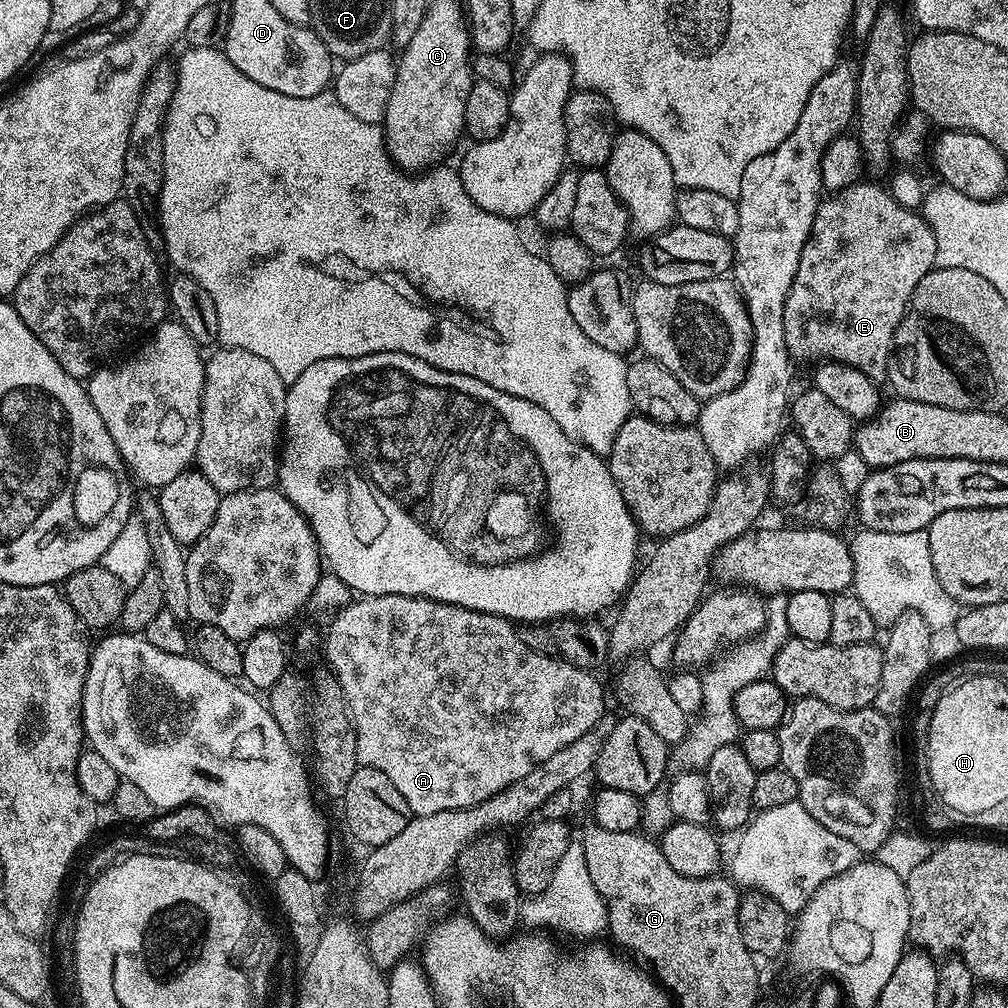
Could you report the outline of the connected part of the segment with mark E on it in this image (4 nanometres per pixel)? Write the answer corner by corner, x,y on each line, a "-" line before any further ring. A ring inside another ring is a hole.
864,183
851,184
848,188
825,195
821,199
814,218
814,226
806,238
806,246
802,246
802,258
798,258
798,270
794,274
794,282
786,294
784,329
786,330
788,354
793,361
812,360
811,362
823,362
838,360
841,364
849,364
858,370
862,370
862,374
866,374
871,380
884,382
888,378
888,360
892,357
894,337
902,318
908,312
908,304
912,300
914,290
918,286
918,282
922,282
922,278
926,278
926,274
937,267
936,243
934,242
934,230
930,230
930,226
925,222
919,211
899,204
892,197
891,191
887,187
879,188
876,184

